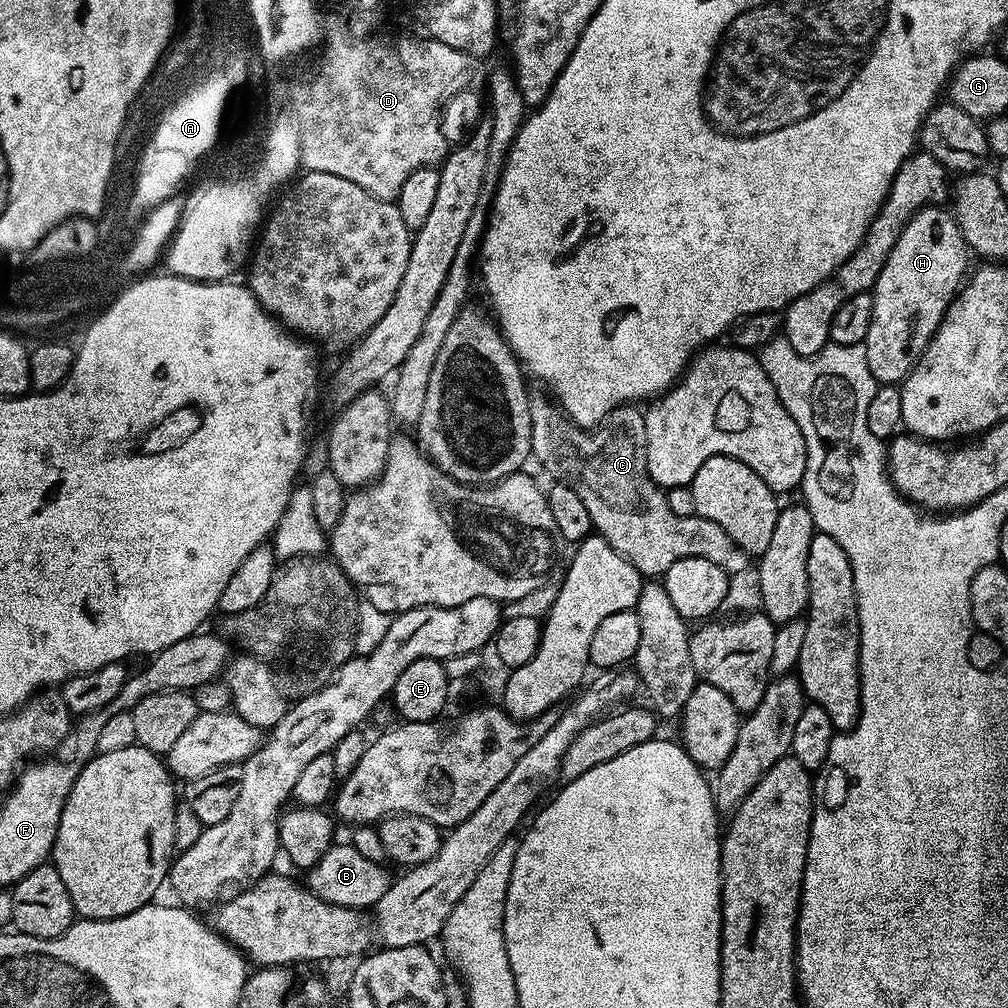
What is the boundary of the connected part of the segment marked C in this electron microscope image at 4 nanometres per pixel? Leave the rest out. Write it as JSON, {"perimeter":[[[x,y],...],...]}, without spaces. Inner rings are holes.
{"perimeter":[[[533,395],[530,400],[530,434],[534,460],[550,475],[556,476],[552,478],[582,498],[583,505],[589,510],[593,529],[604,537],[611,548],[618,550],[618,554],[625,556],[638,569],[641,577],[663,577],[664,571],[682,558],[706,558],[706,562],[714,562],[714,566],[729,574],[746,571],[750,563],[748,553],[735,544],[730,534],[722,530],[722,526],[701,516],[679,516],[670,510],[665,489],[652,481],[646,466],[643,411],[636,406],[621,406],[615,409],[614,416],[620,419],[620,429],[617,432],[612,428],[604,428],[605,426],[595,430],[581,428],[580,425],[573,424],[555,403],[547,404],[542,397]]]}

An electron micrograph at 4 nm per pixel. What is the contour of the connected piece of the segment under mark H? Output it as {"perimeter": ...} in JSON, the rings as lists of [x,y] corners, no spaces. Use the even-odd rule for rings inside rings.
{"perimeter":[[[940,206],[919,208],[905,222],[904,229],[898,234],[871,291],[874,314],[863,345],[870,374],[877,385],[899,385],[920,361],[920,355],[931,342],[932,335],[938,330],[946,310],[952,305],[952,300],[969,275],[968,256],[970,257],[970,249],[964,243],[951,211]]]}

